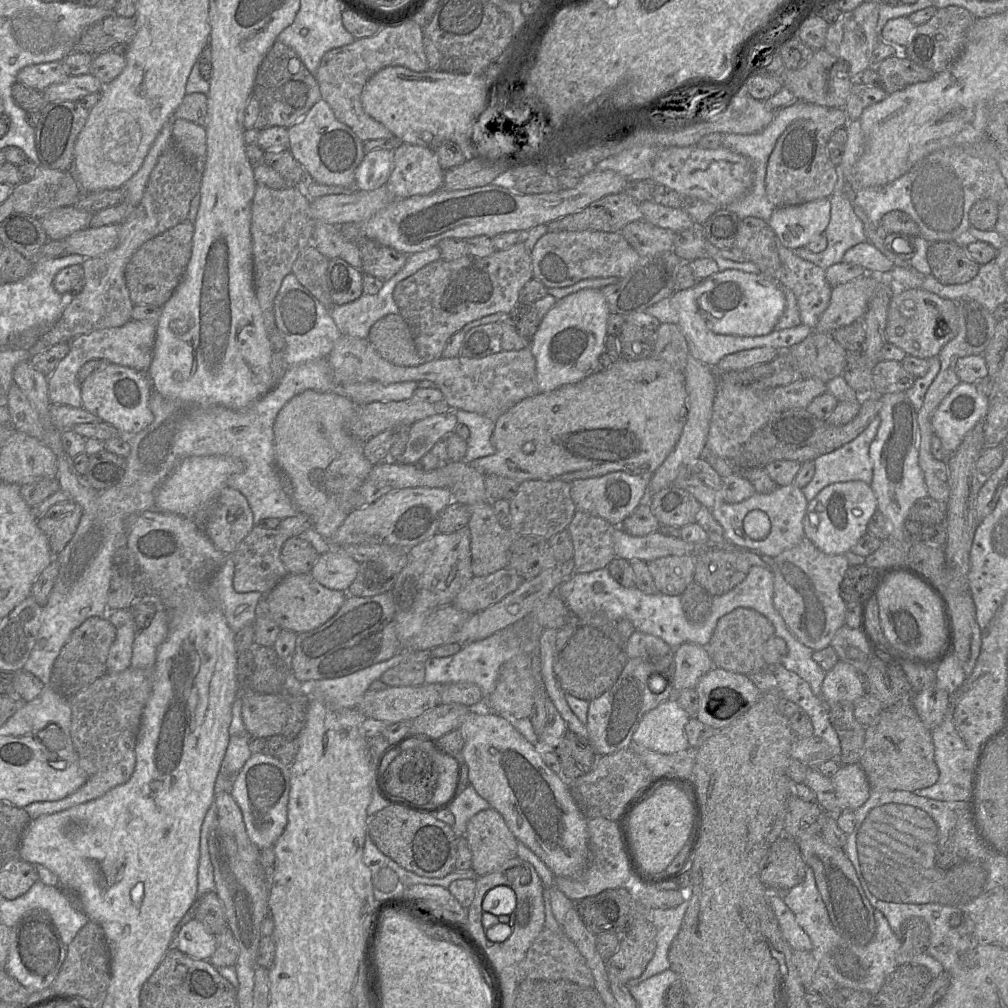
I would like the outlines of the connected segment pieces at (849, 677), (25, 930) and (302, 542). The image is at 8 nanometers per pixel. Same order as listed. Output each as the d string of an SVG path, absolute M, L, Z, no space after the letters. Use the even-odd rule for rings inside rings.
M838 661L835 666L826 672L821 698L827 706L847 701L855 703L866 692L864 678L853 666Z
M32 909L10 928L10 947L5 964L7 973L30 992L50 987L67 953L67 946L62 941L50 915L45 910Z
M301 536L287 538L280 553L281 562L291 574L310 574L319 556L313 546Z

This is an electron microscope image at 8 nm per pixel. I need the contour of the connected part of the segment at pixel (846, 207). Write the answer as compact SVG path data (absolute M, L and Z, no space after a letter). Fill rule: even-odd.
M840 173L829 200L830 221L824 232L827 238L826 249L819 253L813 253L805 247L793 250L799 257L824 270L841 263L847 250L868 240L864 225L855 214L851 203L851 187L847 186Z

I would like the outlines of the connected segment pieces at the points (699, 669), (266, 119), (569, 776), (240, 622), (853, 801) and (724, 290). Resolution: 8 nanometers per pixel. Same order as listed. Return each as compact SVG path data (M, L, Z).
M684 643L674 649L675 691L696 688L700 679L713 668L713 662L706 646Z
M276 40L262 60L254 82L253 94L260 112L254 128L292 127L302 121L313 105L322 99L316 78L309 72L297 53Z
M570 730L566 731L554 751L566 780L573 780L590 772L598 758L589 739Z
M230 554L215 573L210 593L221 608L228 626L236 634L245 626L253 626L256 606L265 595L257 591L237 592L233 586L233 577L234 561Z
M859 764L841 765L832 782L844 809L855 811L870 796L870 783Z
M737 269L719 271L698 283L694 287L695 298L699 312L708 328L717 334L737 336L760 336L776 330L777 321L783 314L786 306L782 287L767 276L753 274Z

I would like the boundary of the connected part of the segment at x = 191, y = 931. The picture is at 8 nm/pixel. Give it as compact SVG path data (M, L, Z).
M193 918L178 932L174 946L193 958L209 960L216 949L216 936Z

